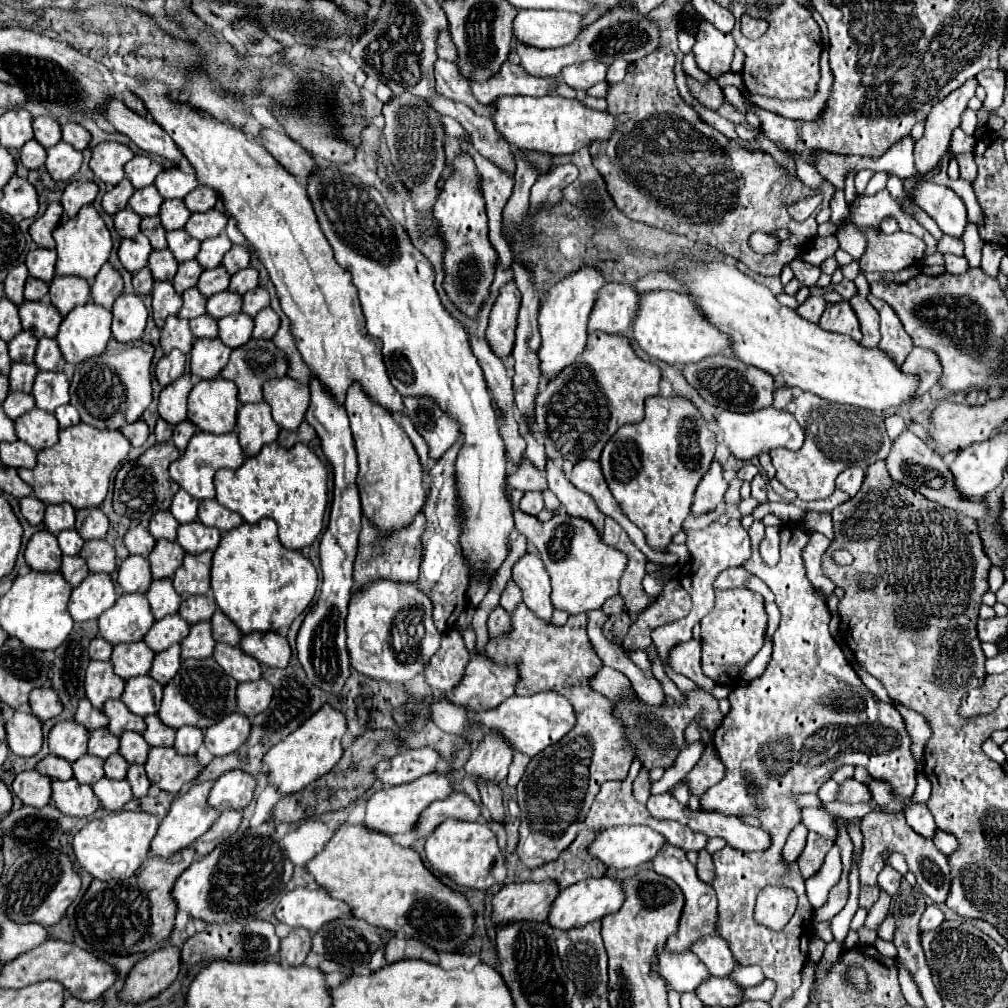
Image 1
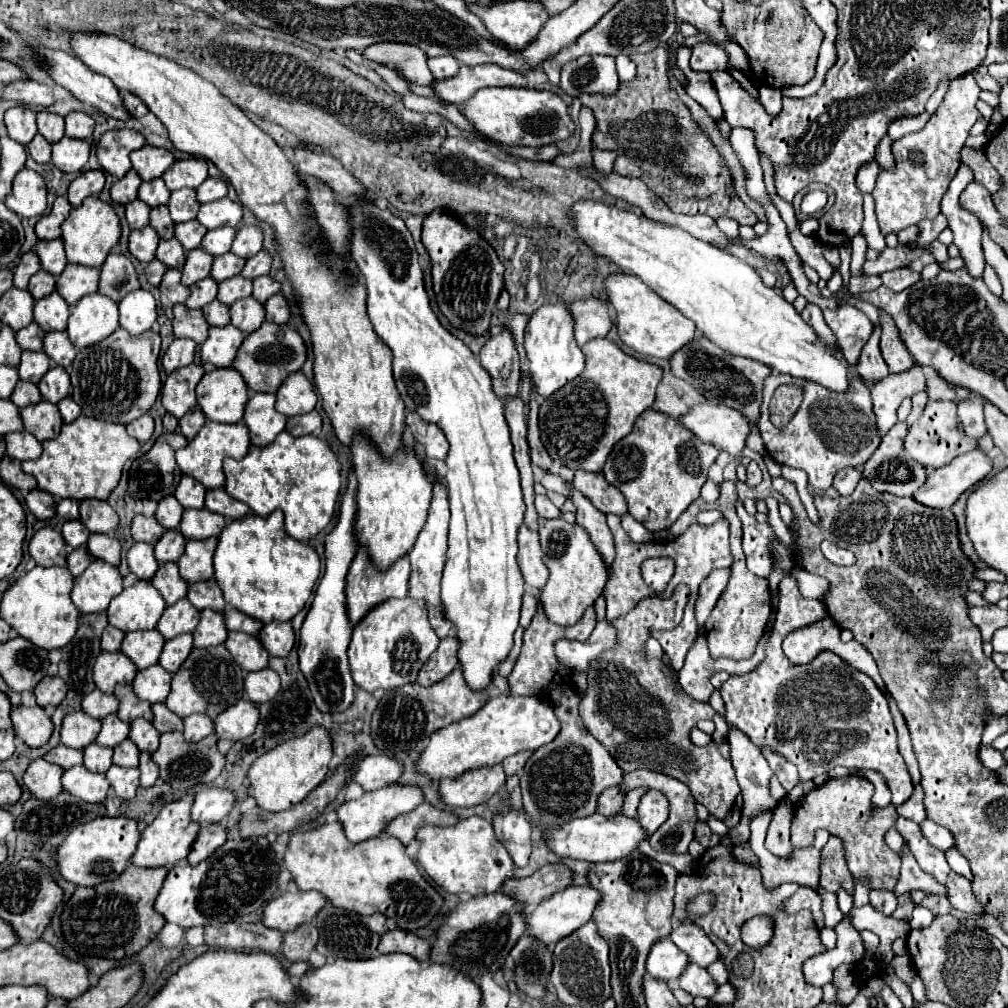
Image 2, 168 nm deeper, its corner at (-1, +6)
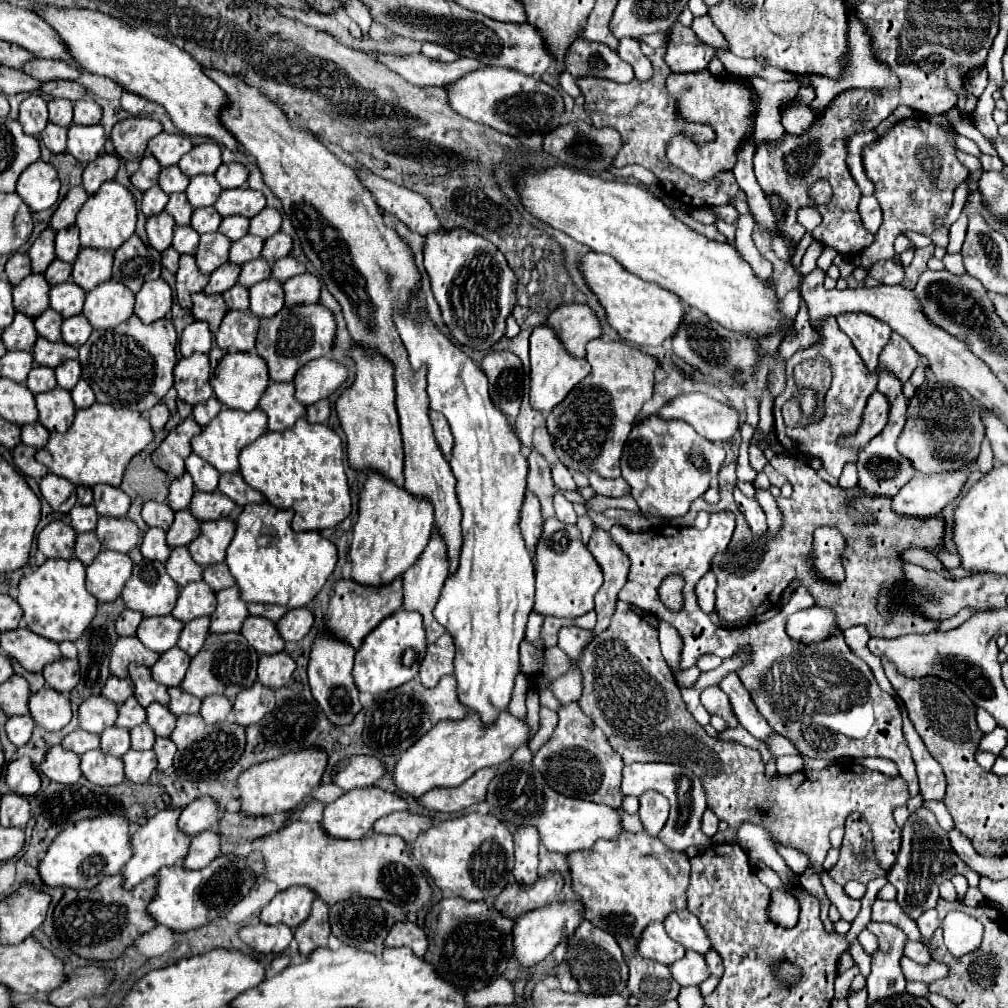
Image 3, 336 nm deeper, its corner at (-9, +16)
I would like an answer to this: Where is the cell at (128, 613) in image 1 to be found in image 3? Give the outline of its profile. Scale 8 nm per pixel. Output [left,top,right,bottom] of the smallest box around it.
[121,560,179,616]

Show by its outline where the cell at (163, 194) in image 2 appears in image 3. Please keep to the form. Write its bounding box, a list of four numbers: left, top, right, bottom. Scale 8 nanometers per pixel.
[159,166,189,194]

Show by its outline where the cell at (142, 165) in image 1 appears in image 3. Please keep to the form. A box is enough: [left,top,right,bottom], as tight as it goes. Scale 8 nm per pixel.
[147,132,193,168]

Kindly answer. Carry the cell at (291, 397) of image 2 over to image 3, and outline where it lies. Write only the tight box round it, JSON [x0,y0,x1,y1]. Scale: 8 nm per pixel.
[295,358,347,404]

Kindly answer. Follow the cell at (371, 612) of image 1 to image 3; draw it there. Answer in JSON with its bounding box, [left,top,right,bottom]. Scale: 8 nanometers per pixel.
[353,608,427,694]

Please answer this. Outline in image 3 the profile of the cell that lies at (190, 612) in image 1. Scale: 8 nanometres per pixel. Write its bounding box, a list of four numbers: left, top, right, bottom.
[203,564,235,592]

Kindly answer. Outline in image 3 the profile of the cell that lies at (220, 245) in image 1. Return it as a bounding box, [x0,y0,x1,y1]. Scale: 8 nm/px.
[219,216,249,242]

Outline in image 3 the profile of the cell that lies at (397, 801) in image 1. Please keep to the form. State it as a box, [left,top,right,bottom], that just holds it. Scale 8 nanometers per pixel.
[321,786,407,838]

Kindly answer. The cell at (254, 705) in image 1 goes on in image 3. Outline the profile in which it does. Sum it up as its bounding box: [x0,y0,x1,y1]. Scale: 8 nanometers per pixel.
[257,652,295,690]

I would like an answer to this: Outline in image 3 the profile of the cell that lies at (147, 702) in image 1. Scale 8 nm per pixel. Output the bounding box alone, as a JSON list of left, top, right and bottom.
[151,648,189,686]

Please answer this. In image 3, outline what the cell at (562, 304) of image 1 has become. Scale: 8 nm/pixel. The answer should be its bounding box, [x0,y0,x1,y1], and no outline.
[529,324,591,412]

